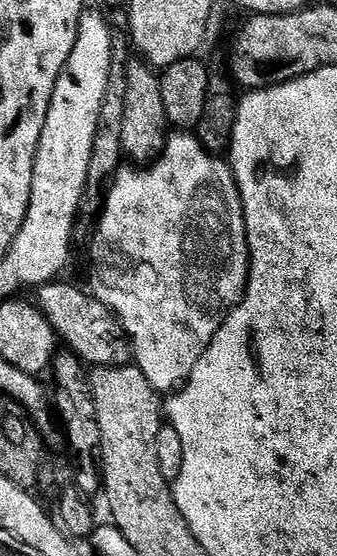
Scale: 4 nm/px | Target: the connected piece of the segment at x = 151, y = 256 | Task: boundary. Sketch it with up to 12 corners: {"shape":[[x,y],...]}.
{"shape":[[193,134],[119,166],[88,290],[156,393],[250,275],[234,172]]}

